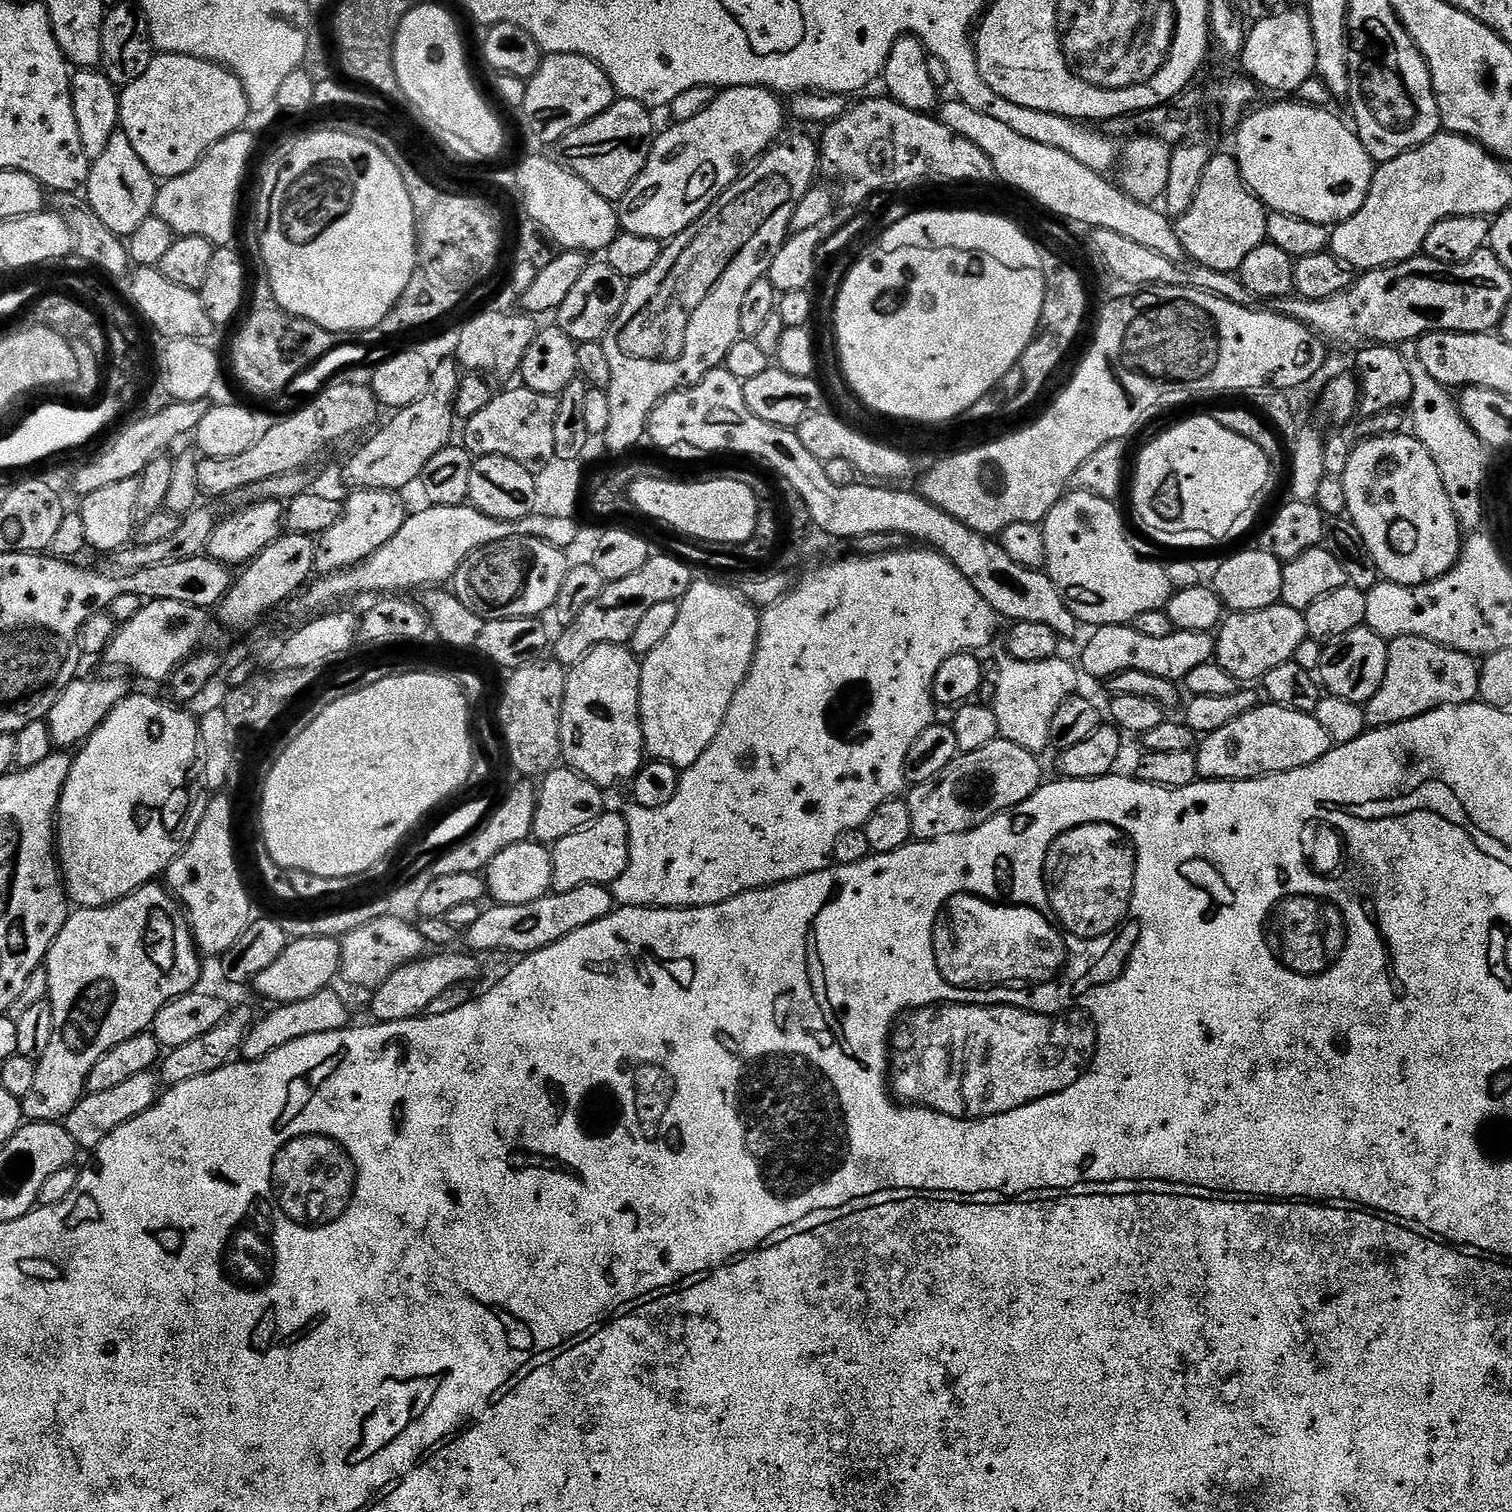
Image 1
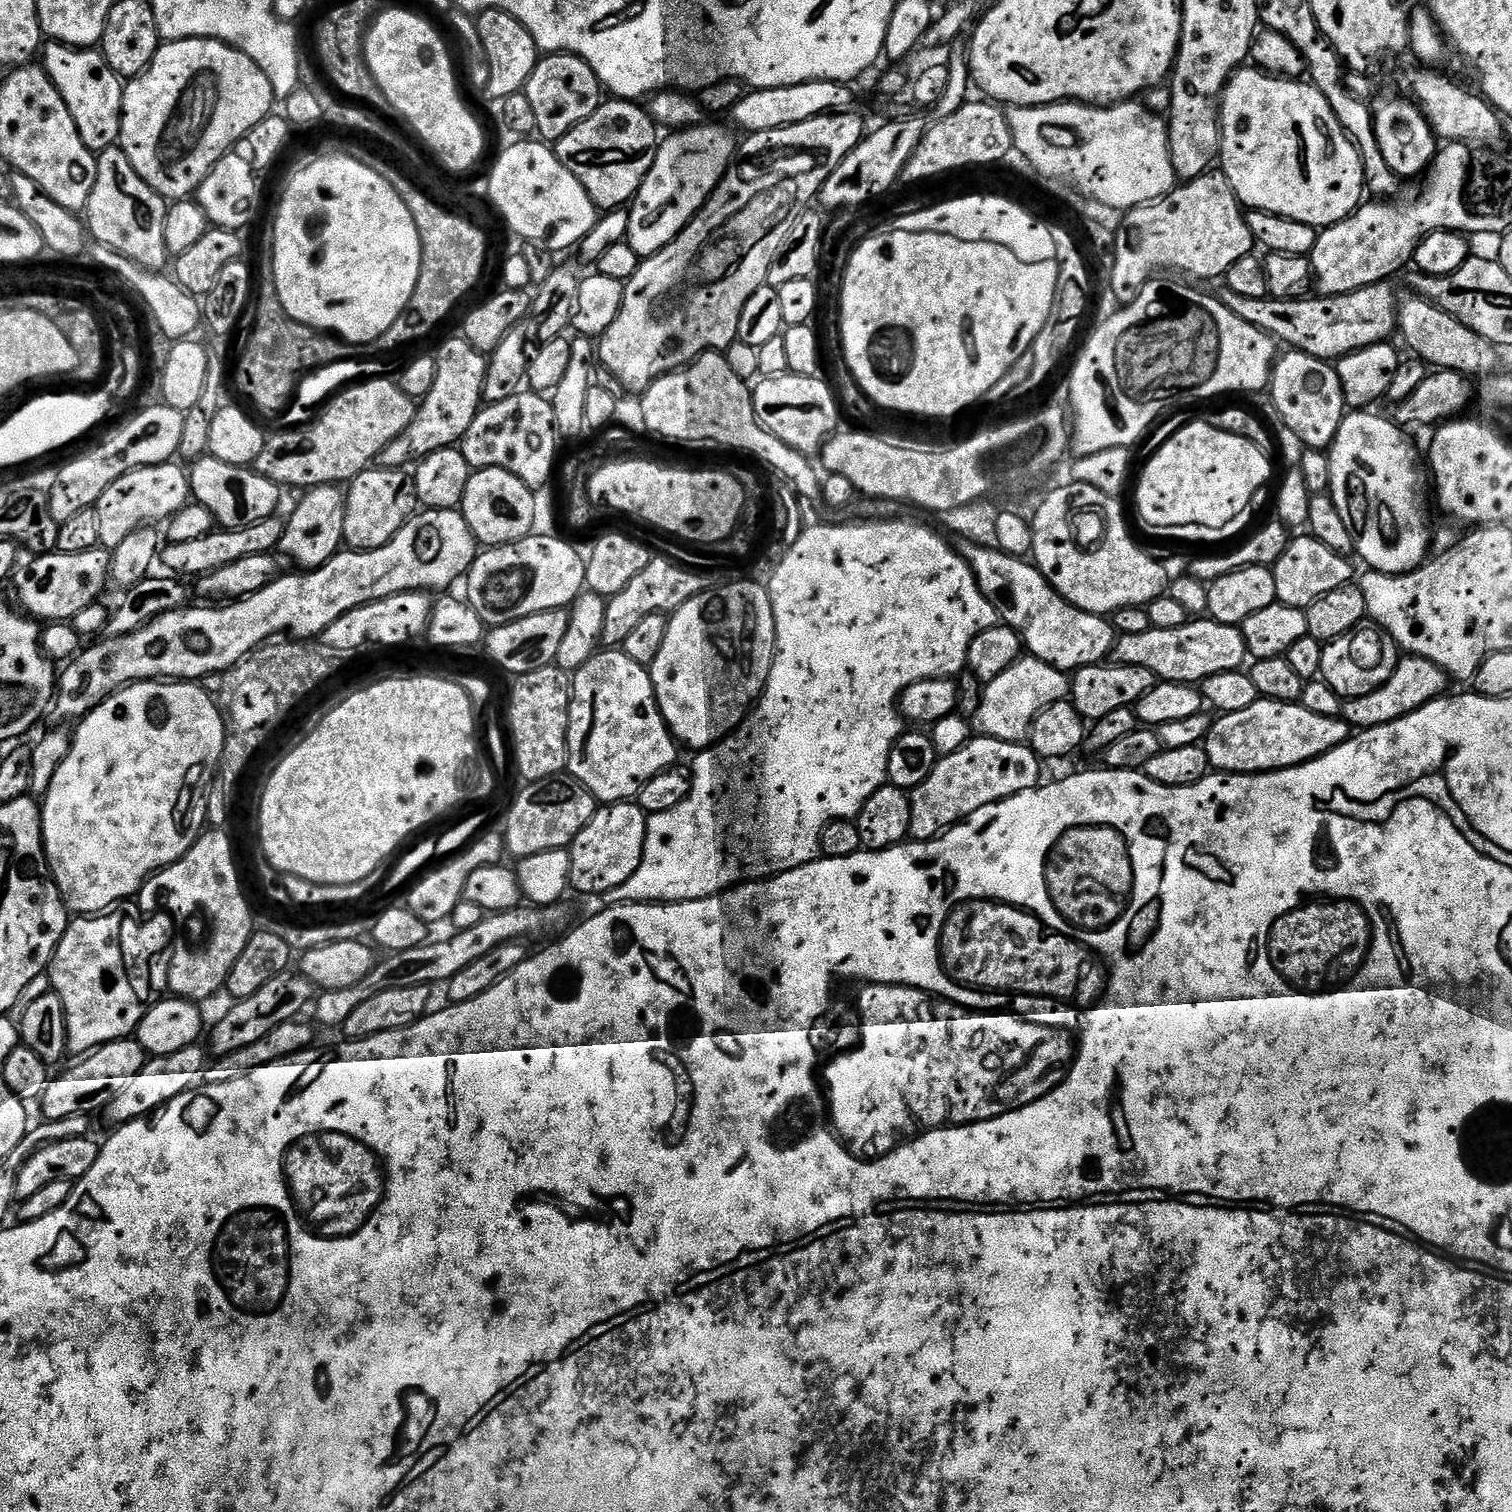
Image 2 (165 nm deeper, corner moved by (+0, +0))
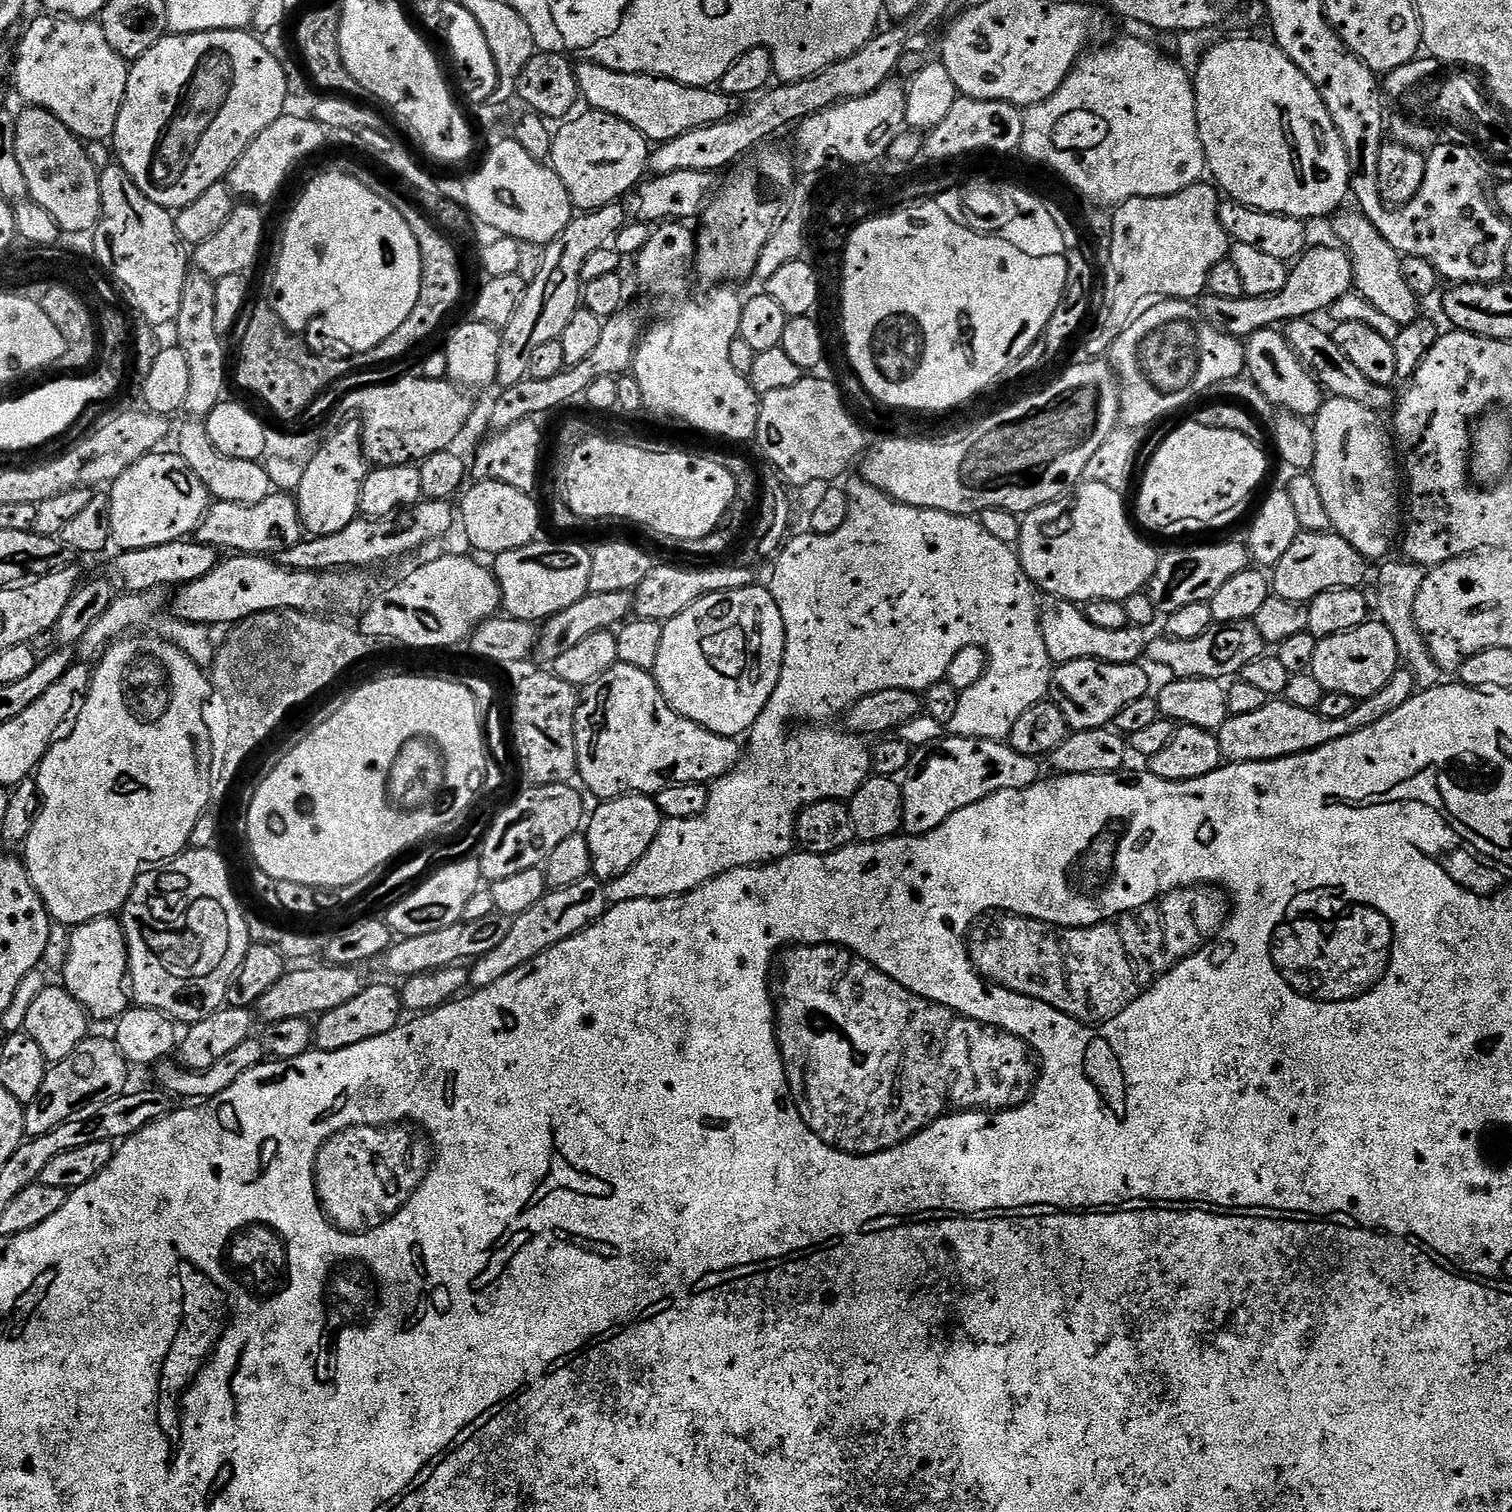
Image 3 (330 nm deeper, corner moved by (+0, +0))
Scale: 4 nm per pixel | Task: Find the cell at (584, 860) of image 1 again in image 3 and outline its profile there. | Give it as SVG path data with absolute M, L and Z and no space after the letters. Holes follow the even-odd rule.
M648 794L620 796L616 800L606 800L595 806L597 808L593 812L591 809L586 820L586 835L590 842L590 858L592 859L592 875L605 882L617 880L625 876L644 857L646 850L650 850L650 846L660 829L662 817L655 799Z

